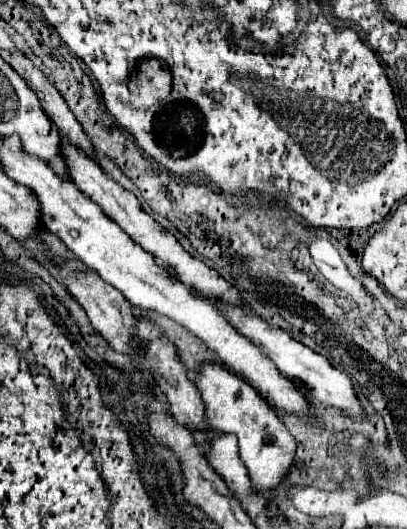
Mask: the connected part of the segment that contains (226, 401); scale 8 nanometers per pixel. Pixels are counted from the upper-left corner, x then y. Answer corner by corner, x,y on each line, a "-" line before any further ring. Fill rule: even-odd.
204,365
202,371
194,379
204,403
206,403
206,423
212,423
214,429
222,433
234,433
238,437
240,447
240,459
248,467
250,479
258,493
266,491
268,499
272,497
272,487
282,483
296,451
296,441
288,433
288,429
278,423
278,417
274,411
270,411
270,405
246,383
242,377
226,371
220,365

